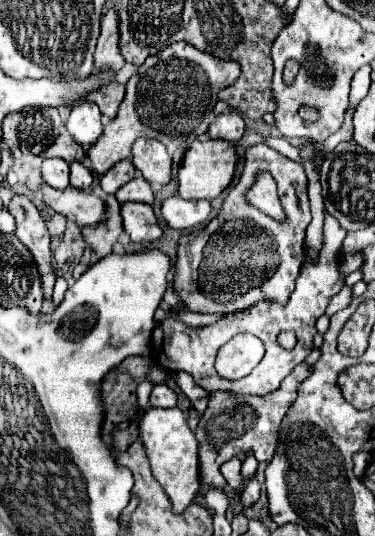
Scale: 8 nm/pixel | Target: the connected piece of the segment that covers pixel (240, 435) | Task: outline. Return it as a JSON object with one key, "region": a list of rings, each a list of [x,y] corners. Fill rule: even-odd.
{"region":[[[302,362],[298,364],[288,378],[280,384],[276,392],[270,392],[268,396],[236,396],[232,392],[210,392],[208,408],[204,416],[198,422],[196,428],[196,440],[200,444],[198,452],[200,468],[202,468],[202,484],[210,484],[216,488],[226,486],[226,480],[220,472],[220,464],[224,460],[230,460],[232,456],[238,454],[248,454],[252,452],[258,462],[270,462],[276,450],[276,440],[278,440],[278,430],[280,422],[286,416],[288,408],[294,404],[298,396],[298,386],[310,376],[312,366]]]}

